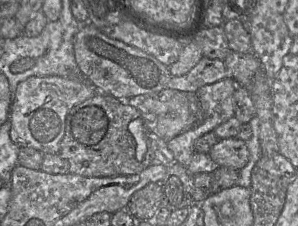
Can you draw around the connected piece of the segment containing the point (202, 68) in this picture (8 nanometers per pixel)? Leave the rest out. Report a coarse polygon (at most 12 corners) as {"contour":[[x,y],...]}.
{"contour":[[202,57],[166,88],[196,93],[226,77],[223,60]]}

